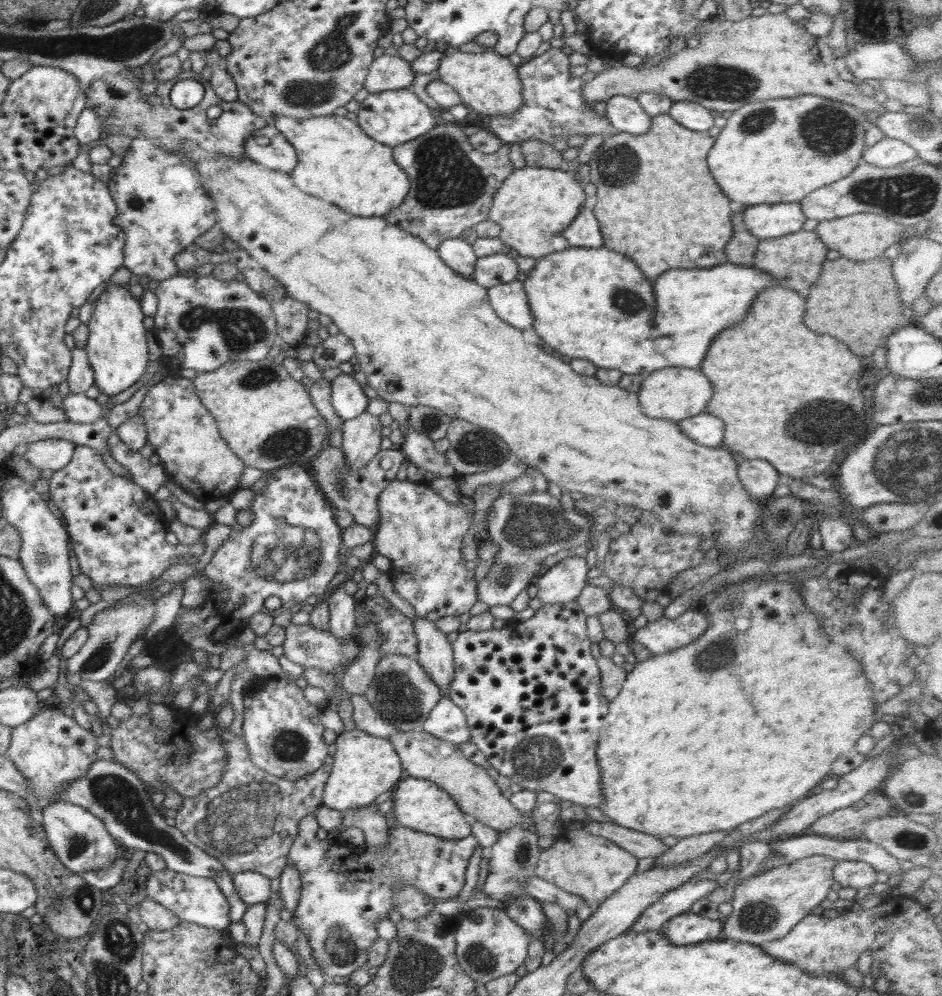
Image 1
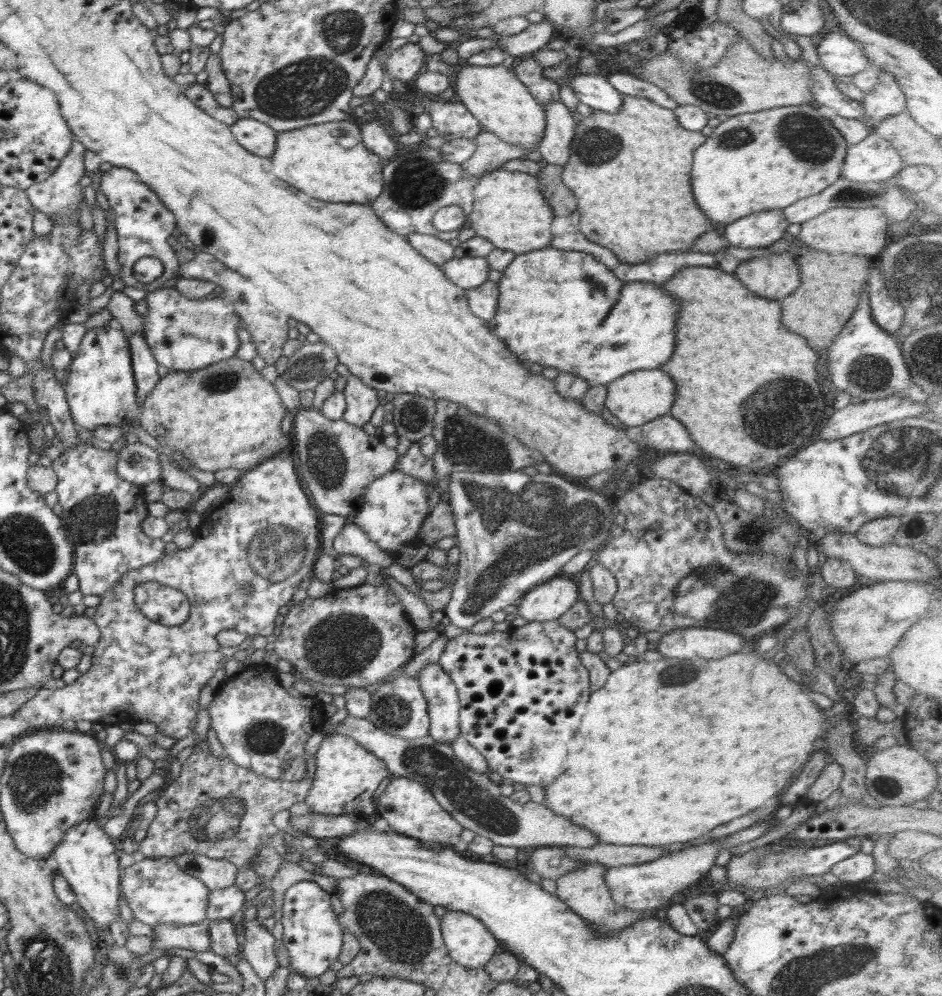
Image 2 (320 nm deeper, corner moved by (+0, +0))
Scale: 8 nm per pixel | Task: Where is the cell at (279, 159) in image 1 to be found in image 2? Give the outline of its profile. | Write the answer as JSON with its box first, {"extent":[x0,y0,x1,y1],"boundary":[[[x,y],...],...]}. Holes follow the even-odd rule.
{"extent":[230,118,277,159],"boundary":[[[252,118],[238,119],[230,131],[236,141],[251,154],[271,159],[276,152],[277,132]]]}

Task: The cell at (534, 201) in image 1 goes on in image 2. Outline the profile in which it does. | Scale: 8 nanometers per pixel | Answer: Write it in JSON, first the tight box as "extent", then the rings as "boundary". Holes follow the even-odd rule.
{"extent":[467,169,554,256],"boundary":[[[494,169],[483,175],[480,182],[474,186],[473,211],[467,218],[467,226],[474,230],[479,237],[490,241],[495,248],[508,250],[515,256],[550,246],[553,237],[550,224],[554,213],[539,189],[538,179],[532,174],[504,169]]]}

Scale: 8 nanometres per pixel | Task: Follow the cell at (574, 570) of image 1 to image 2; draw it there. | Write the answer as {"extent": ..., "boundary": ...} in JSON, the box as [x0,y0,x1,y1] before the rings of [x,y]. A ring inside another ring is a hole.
{"extent":[516,575,581,622],"boundary":[[[559,575],[526,592],[516,615],[530,622],[547,622],[562,617],[581,596],[578,585]]]}

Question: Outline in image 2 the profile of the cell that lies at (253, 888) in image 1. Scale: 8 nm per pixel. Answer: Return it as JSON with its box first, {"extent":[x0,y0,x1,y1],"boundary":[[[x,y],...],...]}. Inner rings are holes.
{"extent":[206,884,245,920],"boundary":[[[236,884],[226,889],[216,889],[209,892],[206,918],[218,920],[219,918],[231,919],[245,903],[244,892]]]}

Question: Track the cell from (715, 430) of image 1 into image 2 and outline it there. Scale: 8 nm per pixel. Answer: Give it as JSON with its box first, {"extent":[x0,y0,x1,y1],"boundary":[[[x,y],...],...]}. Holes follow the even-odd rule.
{"extent":[641,414,695,453],"boundary":[[[670,414],[641,425],[642,444],[648,448],[674,450],[674,453],[684,453],[695,448],[686,427]]]}

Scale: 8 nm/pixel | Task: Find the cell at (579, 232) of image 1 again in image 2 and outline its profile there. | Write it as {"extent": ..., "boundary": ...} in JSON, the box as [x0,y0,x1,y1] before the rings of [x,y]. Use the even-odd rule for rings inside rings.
{"extent":[536,101,577,167],"boundary":[[[562,101],[549,102],[543,109],[546,119],[545,138],[536,150],[548,164],[562,167],[569,162],[577,124],[570,114],[571,110]]]}

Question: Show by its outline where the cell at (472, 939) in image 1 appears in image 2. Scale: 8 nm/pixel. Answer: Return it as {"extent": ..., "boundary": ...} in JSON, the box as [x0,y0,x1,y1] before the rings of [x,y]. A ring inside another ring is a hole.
{"extent":[441,911,499,967],"boundary":[[[448,911],[443,915],[441,933],[450,958],[465,967],[484,967],[499,946],[482,922],[464,912]]]}

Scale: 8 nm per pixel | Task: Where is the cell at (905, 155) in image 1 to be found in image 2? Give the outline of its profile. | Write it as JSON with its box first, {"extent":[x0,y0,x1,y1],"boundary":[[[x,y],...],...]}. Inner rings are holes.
{"extent":[840,133,905,183],"boundary":[[[874,133],[859,144],[848,145],[840,179],[862,183],[888,182],[905,166],[890,141]]]}

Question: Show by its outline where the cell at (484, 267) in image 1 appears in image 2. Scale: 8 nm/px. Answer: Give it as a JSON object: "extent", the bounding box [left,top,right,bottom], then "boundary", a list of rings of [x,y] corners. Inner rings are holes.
{"extent":[440,257,490,289],"boundary":[[[484,257],[452,258],[440,267],[448,280],[464,289],[484,284],[488,281],[490,271],[490,265]]]}

